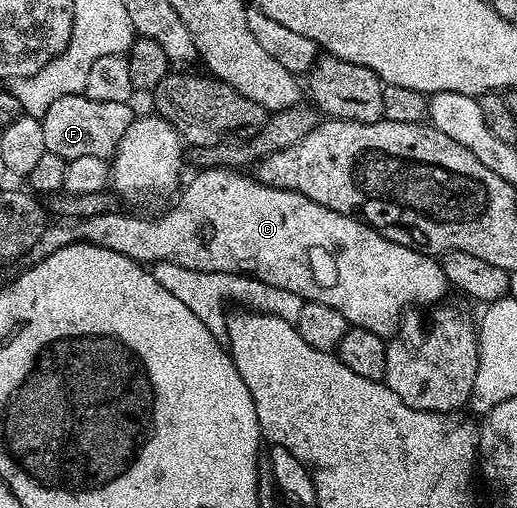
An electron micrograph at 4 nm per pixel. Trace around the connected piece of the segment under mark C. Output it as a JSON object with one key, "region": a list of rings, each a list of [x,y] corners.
{"region":[[[226,167],[200,170],[192,177],[191,184],[178,192],[180,195],[175,207],[156,219],[122,215],[118,209],[112,209],[103,215],[67,225],[71,227],[48,225],[45,233],[41,233],[41,241],[37,241],[31,250],[30,258],[43,259],[65,245],[82,241],[113,249],[113,253],[121,253],[144,265],[173,261],[173,265],[185,265],[185,269],[201,269],[205,273],[252,275],[254,279],[277,285],[277,289],[289,289],[289,293],[297,293],[305,301],[329,305],[337,309],[350,326],[369,329],[369,333],[384,337],[390,337],[399,330],[405,312],[419,305],[415,303],[438,304],[446,296],[443,294],[449,291],[438,258],[425,251],[397,245],[397,241],[389,241],[361,220],[333,213],[325,209],[325,205],[317,205],[317,201],[309,201],[309,197],[301,193],[270,187],[250,174],[241,174],[245,173]]]}

